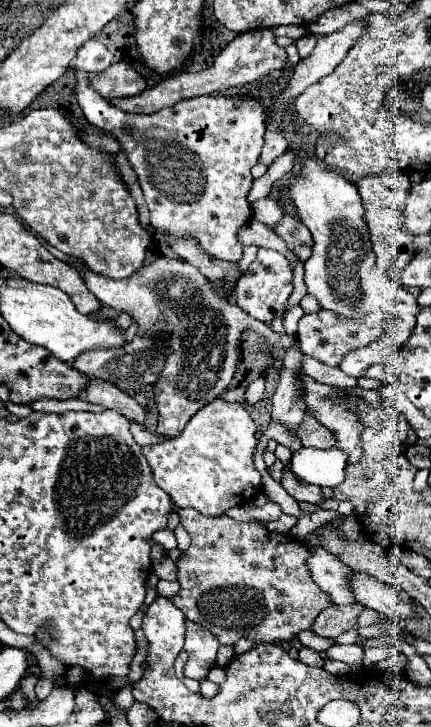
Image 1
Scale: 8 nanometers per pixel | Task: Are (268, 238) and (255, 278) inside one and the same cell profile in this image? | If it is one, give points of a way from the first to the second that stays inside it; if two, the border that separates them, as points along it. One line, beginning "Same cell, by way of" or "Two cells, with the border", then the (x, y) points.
Two cells, with the border (260, 249), (273, 249), (274, 251), (280, 252), (289, 261), (289, 266), (292, 269)

